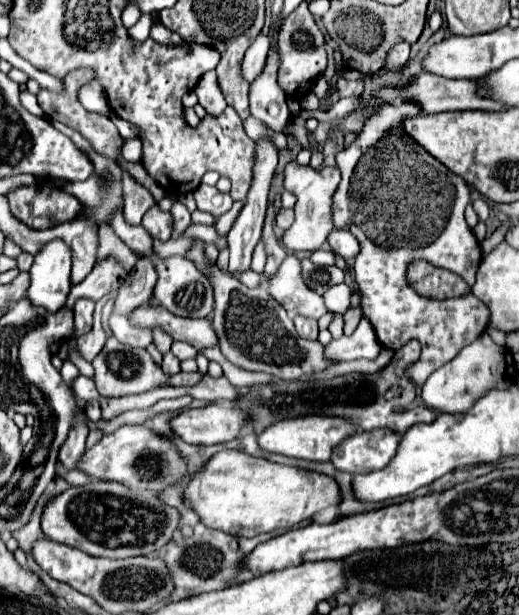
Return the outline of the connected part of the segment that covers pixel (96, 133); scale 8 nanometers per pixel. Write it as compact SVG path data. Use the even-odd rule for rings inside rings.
M89 68L78 69L74 74L68 74L64 78L64 82L66 82L66 94L52 94L52 92L48 92L48 90L42 88L42 92L38 94L38 104L42 106L42 110L46 112L46 116L50 120L58 120L58 122L64 122L66 126L72 126L74 130L82 132L94 144L94 148L98 152L102 152L102 154L106 154L110 158L116 158L120 154L120 150L122 150L122 138L120 138L118 130L108 120L108 116L94 114L94 112L88 112L86 108L82 108L82 104L78 102L78 96L76 96L78 94L78 88L82 84L86 84L86 82L90 82L90 80L94 80L95 78L96 74L94 70Z

